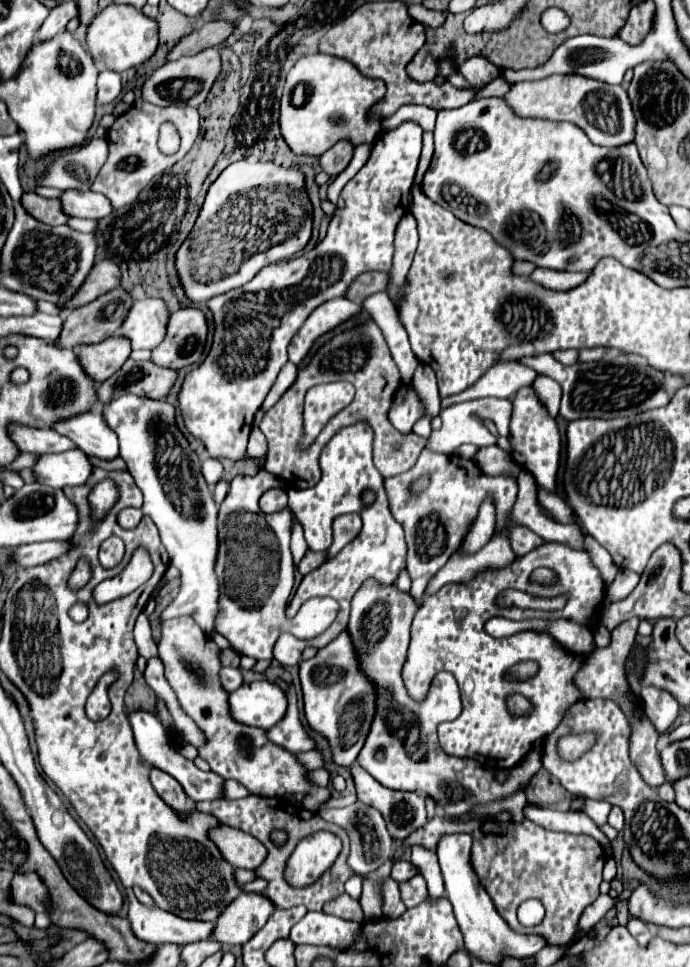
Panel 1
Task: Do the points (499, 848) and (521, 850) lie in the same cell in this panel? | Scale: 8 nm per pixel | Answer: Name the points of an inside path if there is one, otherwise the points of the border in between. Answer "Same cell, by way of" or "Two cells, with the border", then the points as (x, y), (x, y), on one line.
Same cell, by way of (511, 841)

